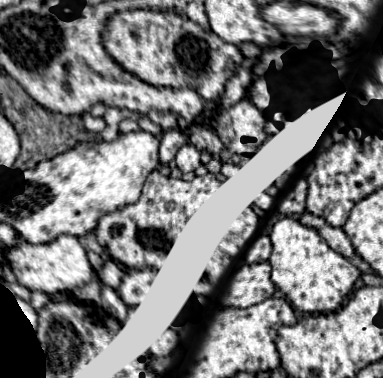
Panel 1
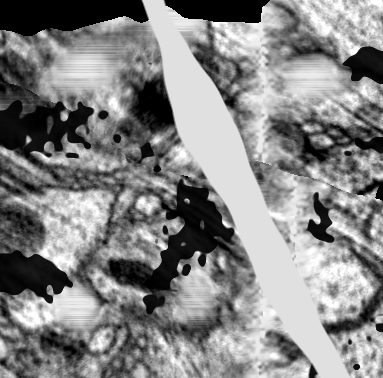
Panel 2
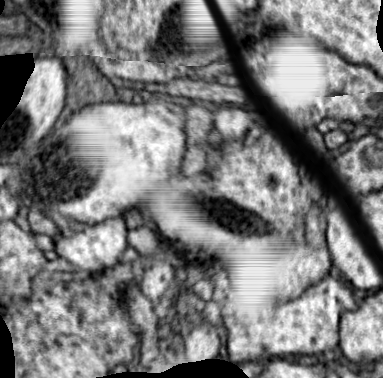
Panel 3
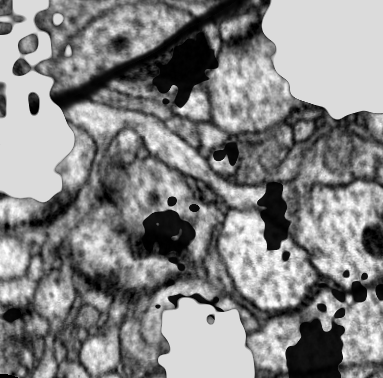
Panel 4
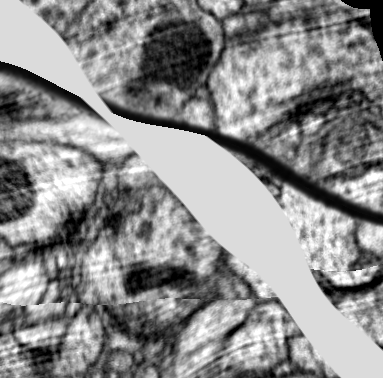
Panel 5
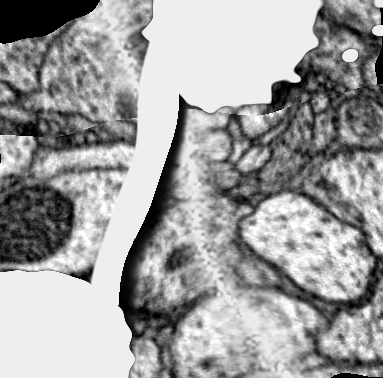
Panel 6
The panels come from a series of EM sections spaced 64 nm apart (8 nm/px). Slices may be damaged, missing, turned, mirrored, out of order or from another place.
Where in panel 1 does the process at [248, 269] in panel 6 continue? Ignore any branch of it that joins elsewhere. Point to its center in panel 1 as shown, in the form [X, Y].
[259, 251]

